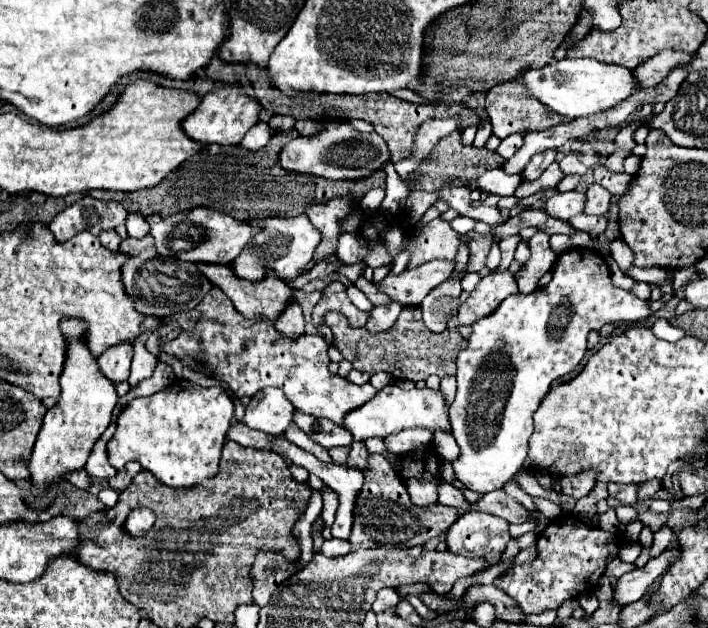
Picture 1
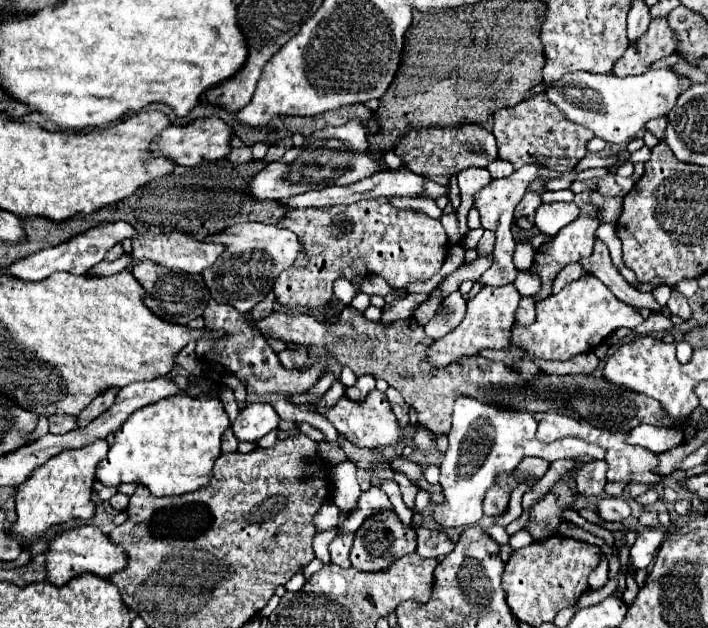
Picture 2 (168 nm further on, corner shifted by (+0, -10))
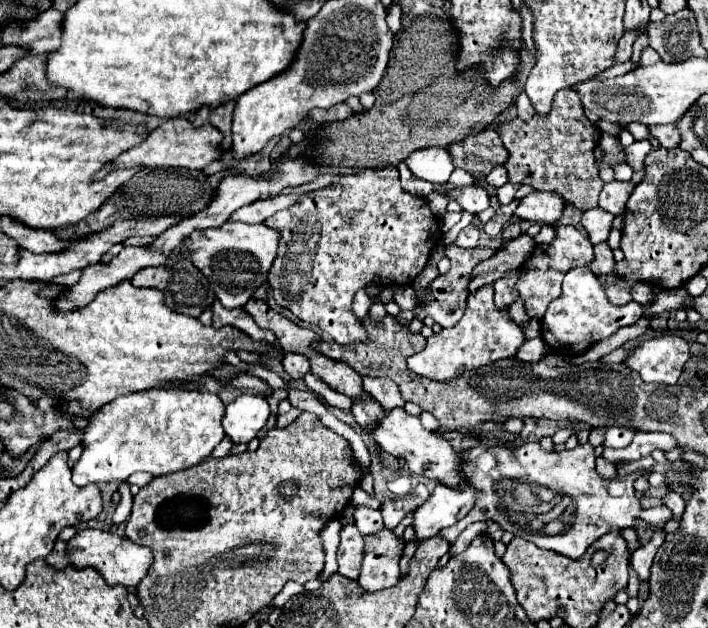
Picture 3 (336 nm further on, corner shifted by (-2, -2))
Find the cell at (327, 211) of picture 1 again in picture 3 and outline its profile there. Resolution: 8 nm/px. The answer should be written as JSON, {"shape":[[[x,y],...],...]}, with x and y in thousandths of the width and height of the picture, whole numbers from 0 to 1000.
{"shape":[[[559,266],[508,269],[503,279],[489,279],[460,301],[449,301],[449,311],[432,314],[410,333],[393,336],[376,349],[376,355],[398,371],[393,406],[379,438],[390,482],[410,492],[421,508],[449,518],[480,549],[517,543],[517,527],[508,508],[503,508],[494,495],[500,467],[523,451],[534,451],[540,457],[548,451],[579,454],[605,419],[610,396],[616,396],[624,381],[621,358],[610,342],[605,320],[599,314],[579,311],[565,298]]]}

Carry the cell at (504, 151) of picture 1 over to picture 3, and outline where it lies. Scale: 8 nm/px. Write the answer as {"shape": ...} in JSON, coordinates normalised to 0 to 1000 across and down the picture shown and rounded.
{"shape":[[[703,263],[698,266],[689,279],[686,279],[686,291],[695,298],[709,298],[712,291],[718,291],[718,279],[715,279],[715,266]]]}

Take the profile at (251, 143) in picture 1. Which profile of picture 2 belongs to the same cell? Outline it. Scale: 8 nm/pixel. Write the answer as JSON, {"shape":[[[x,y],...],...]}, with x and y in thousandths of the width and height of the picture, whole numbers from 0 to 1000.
{"shape":[[[339,234],[339,237],[328,237],[319,253],[325,260],[339,263],[339,260],[353,260],[353,250],[356,250],[356,237],[353,234]]]}

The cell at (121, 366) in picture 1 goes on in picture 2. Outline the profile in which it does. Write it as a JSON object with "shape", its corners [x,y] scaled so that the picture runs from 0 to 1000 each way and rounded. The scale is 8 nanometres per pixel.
{"shape":[[[155,619],[155,623],[144,626],[144,629],[138,629],[138,632],[136,632],[136,635],[110,661],[107,683],[119,683],[119,680],[121,680],[127,670],[133,670],[141,658],[147,658],[150,651],[155,651],[158,642],[161,642],[161,635],[164,635],[164,626],[167,626],[167,623]]]}

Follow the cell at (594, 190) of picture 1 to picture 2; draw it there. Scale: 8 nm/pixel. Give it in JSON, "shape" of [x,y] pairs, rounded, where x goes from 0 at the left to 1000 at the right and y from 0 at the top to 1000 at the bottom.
{"shape":[[[816,346],[805,358],[799,358],[797,365],[791,365],[777,384],[771,384],[754,406],[754,419],[749,425],[749,435],[760,438],[763,447],[766,447],[766,457],[763,457],[763,467],[751,470],[760,479],[766,476],[774,476],[780,467],[780,451],[785,444],[785,438],[791,435],[791,428],[797,428],[802,419],[811,419],[811,416],[819,416],[831,406],[836,406],[836,390],[839,390],[839,381],[842,381],[842,365],[845,365],[845,352],[842,346]]]}

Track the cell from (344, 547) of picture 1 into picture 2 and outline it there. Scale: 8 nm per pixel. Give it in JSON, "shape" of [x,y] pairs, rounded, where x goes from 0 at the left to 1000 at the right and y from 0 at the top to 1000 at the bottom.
{"shape":[[[477,849],[477,855],[472,855],[472,861],[466,865],[466,887],[469,896],[492,906],[494,903],[494,871],[500,865],[500,849]]]}

